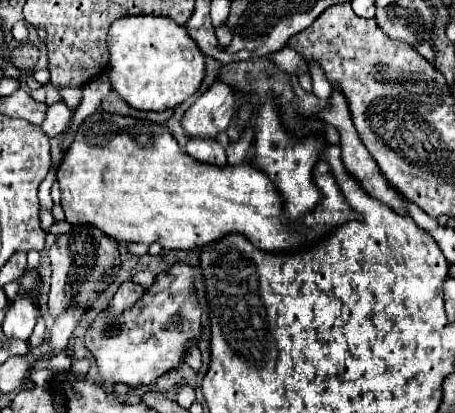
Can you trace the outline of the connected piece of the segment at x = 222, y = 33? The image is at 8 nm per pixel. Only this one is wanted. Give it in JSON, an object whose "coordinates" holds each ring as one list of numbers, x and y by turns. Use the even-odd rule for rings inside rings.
{"coordinates":[[224,21,224,23,218,25,214,31,216,31,216,37,218,37,218,43,224,45,224,47,228,47,230,41,232,41,232,33,234,33,234,31,228,27,228,23]]}

